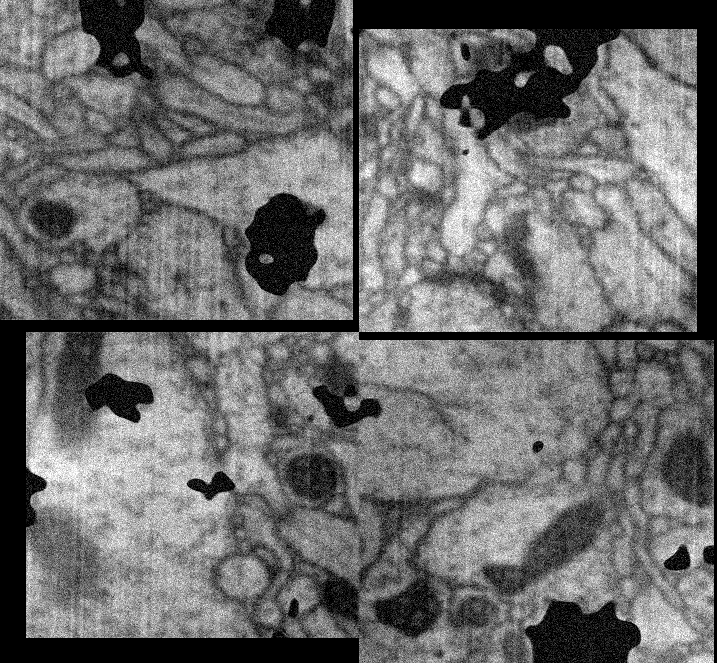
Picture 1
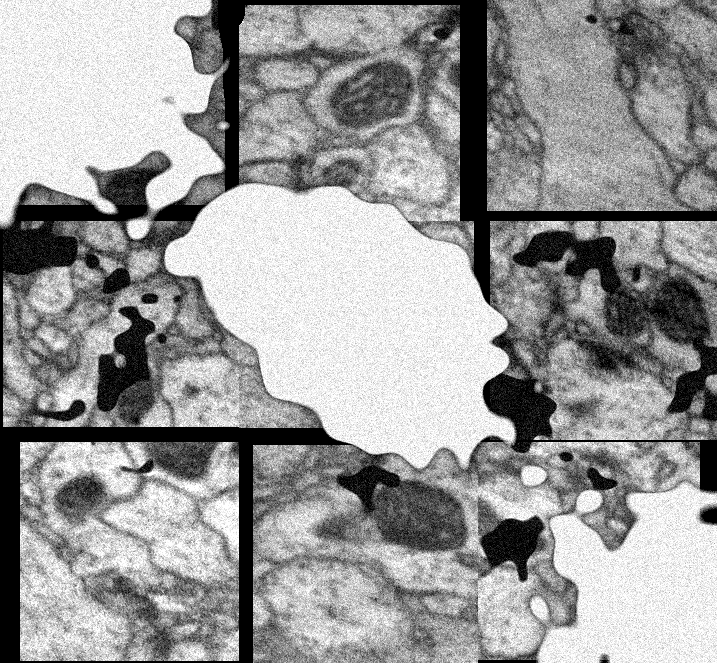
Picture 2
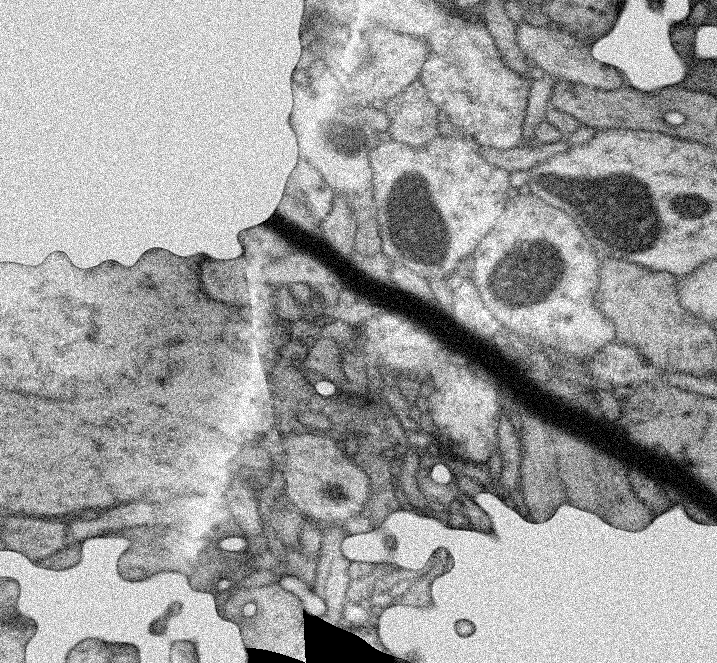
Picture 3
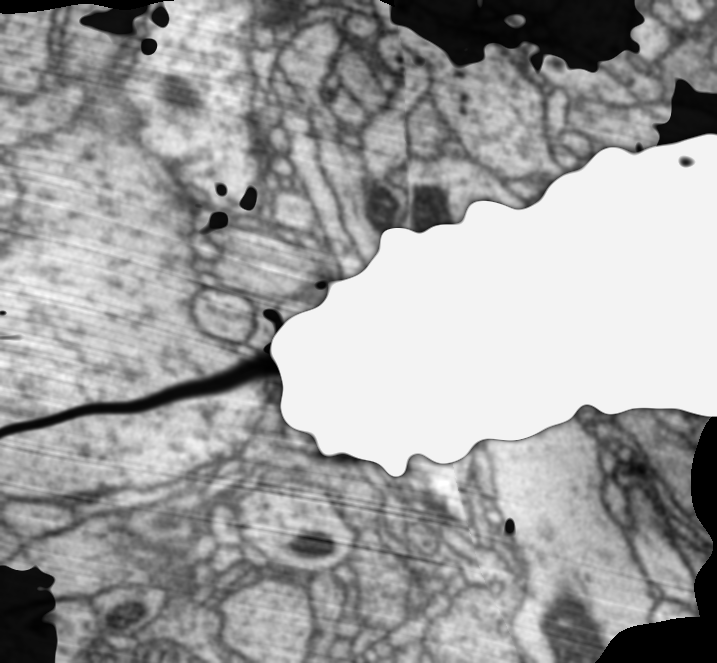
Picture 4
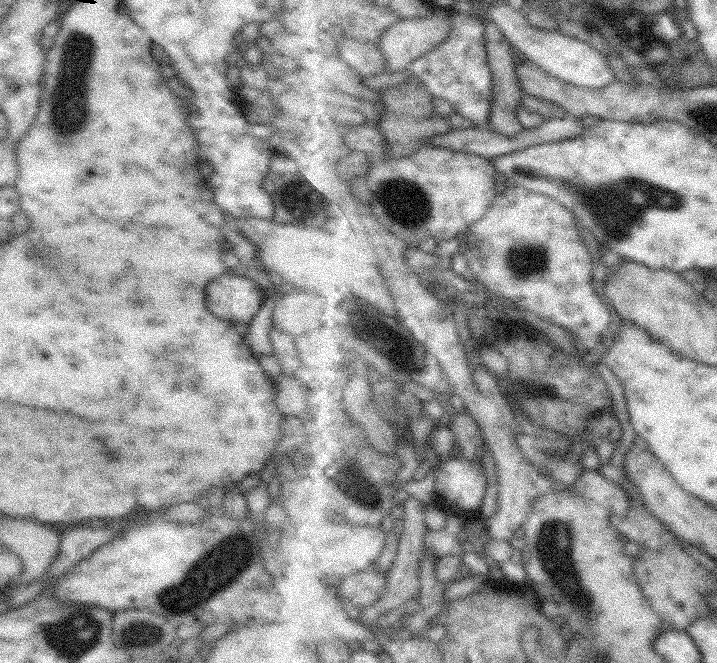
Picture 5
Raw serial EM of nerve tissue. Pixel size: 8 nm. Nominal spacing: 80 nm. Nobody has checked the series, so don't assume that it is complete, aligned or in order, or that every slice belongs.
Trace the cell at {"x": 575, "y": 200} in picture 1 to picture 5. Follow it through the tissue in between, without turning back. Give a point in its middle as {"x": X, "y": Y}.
{"x": 600, "y": 493}

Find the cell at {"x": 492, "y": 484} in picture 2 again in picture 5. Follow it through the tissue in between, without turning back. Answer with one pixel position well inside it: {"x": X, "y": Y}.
{"x": 345, "y": 548}

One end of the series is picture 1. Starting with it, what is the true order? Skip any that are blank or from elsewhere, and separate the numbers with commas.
1, 5, 3, 4, 2

